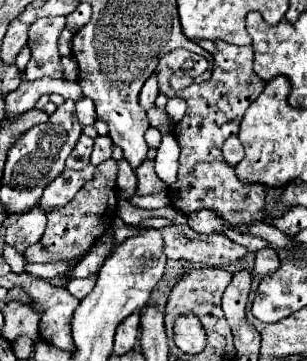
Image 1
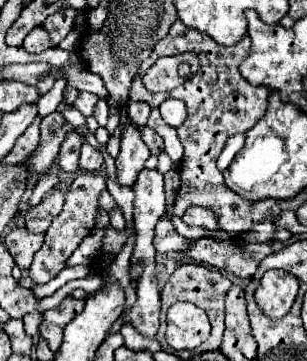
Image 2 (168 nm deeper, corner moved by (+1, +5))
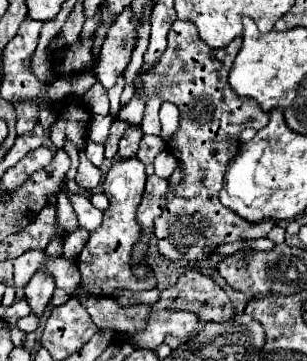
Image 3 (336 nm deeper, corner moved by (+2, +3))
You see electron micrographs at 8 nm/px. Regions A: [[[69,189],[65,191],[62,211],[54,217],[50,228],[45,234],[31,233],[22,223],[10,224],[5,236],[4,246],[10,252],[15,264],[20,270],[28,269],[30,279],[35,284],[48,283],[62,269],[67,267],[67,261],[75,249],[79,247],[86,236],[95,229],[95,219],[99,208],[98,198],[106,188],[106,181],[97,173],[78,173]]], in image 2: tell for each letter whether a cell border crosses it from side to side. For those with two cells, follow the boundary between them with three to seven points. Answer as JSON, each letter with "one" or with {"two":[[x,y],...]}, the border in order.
{"A":{"two":[[44,234],[41,247],[33,255],[28,269]]}}

